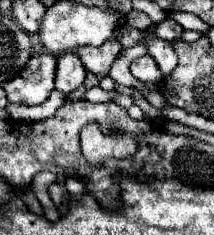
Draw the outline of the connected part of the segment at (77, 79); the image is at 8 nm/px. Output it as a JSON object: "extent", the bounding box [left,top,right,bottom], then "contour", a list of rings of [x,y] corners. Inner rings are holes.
{"extent":[56,52,86,94],"contour":[[[66,52],[58,58],[58,70],[56,70],[56,90],[70,94],[82,86],[86,78],[86,68],[82,66],[78,54]]]}

